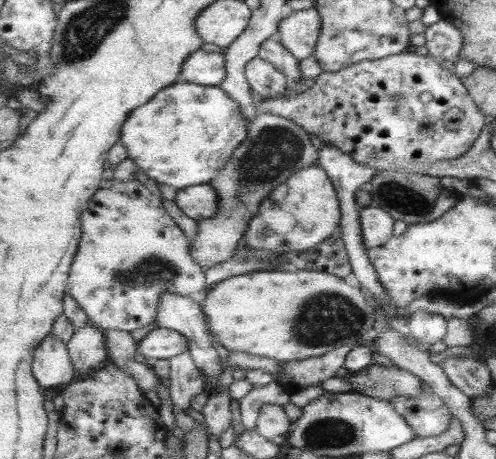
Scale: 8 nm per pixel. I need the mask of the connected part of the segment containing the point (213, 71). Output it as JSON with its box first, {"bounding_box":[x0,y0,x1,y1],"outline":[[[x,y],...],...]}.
{"bounding_box":[181,47,228,86],"outline":[[[207,47],[190,54],[190,58],[182,68],[181,79],[204,86],[216,86],[224,82],[228,76],[226,58],[222,54],[209,52]]]}

